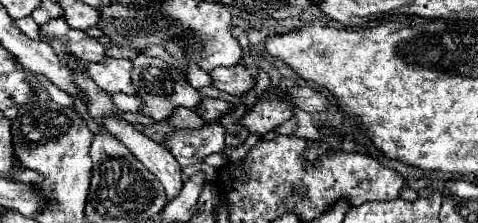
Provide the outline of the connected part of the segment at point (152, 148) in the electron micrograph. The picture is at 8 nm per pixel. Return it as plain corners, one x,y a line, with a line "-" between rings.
109,119
107,129
115,133
115,137
121,139
123,145
129,147
129,151
161,181
167,201
177,197
183,189
181,179
181,165
175,161
175,157
165,149
163,145
151,141
141,131
137,131
133,125
129,125
125,119

